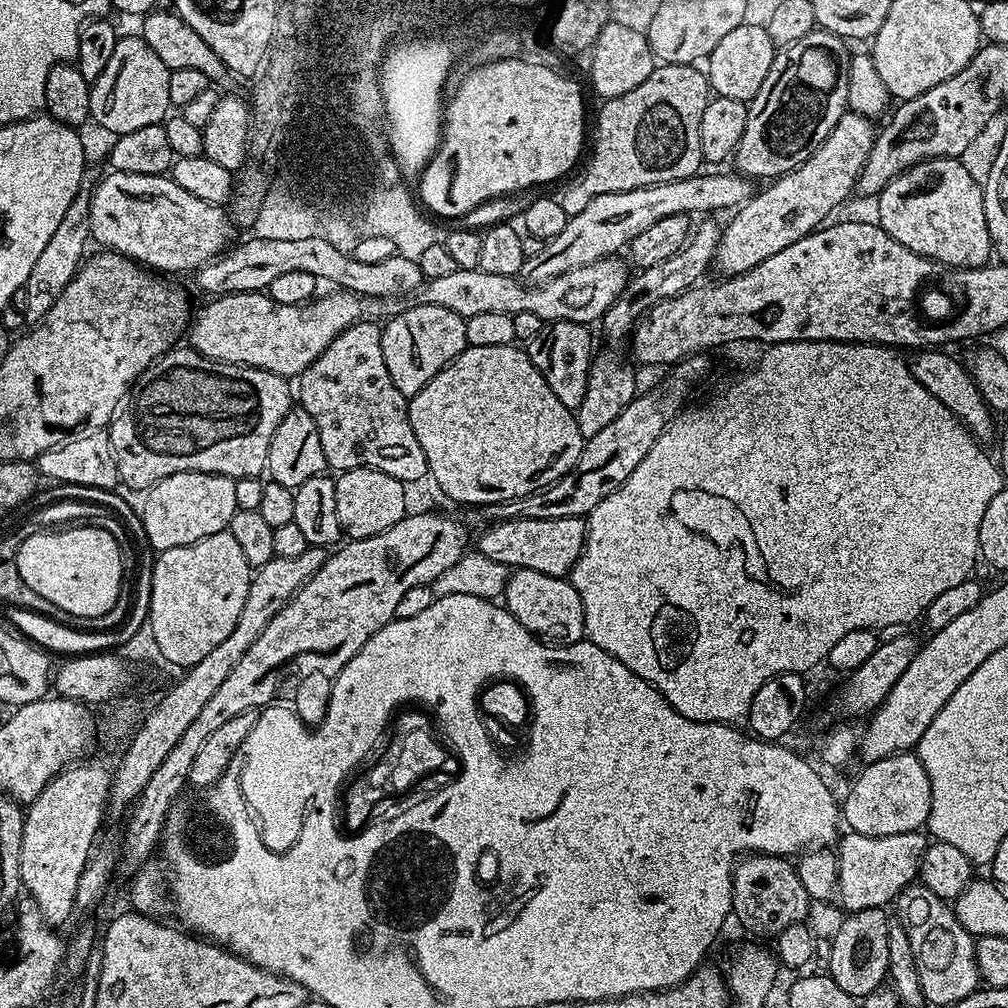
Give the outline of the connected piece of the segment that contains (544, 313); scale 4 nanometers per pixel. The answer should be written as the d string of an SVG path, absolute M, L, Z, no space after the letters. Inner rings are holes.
M623 259L599 260L590 266L558 274L549 280L541 280L529 286L515 276L506 274L486 274L478 268L456 268L454 274L442 278L424 280L415 292L411 293L412 304L446 306L454 314L462 317L474 314L538 314L546 322L569 320L575 324L592 326L610 310L613 302L622 294L630 279L630 268Z

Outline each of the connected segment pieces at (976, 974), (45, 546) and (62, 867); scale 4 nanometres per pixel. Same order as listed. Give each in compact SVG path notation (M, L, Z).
M913 882L907 888L900 891L900 895L894 901L896 908L895 919L906 930L906 938L910 938L910 950L914 954L914 962L918 962L918 979L922 982L922 994L930 1005L944 1004L951 1006L954 1002L962 1002L971 992L981 987L980 971L976 965L976 941L958 922L953 905L947 900L938 898L928 887L919 882Z
M64 526L59 530L36 530L33 536L25 535L15 556L18 574L22 574L22 582L34 590L34 594L42 594L46 602L54 602L58 610L66 610L66 614L78 614L82 618L98 618L98 614L106 614L114 602L122 599L120 583L124 580L126 563L121 548L114 535L106 529L91 526Z
M85 758L75 764L68 765L57 774L46 787L42 790L42 794L38 794L38 798L34 798L31 804L27 805L24 814L24 825L22 826L22 850L20 851L20 882L25 893L32 895L31 903L40 912L44 923L49 926L60 926L56 924L64 924L68 920L68 915L73 915L76 903L74 902L74 894L78 890L78 878L82 878L82 870L86 866L88 857L93 855L94 845L97 843L98 835L96 831L100 828L100 823L106 820L106 809L108 806L108 791L112 785L112 772L100 760L92 760L93 758Z

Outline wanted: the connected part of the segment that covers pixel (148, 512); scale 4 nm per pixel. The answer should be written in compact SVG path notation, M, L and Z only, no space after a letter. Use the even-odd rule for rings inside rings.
M179 472L162 478L147 489L142 507L143 539L157 553L178 546L190 546L210 534L225 531L238 511L234 498L236 480L213 472Z

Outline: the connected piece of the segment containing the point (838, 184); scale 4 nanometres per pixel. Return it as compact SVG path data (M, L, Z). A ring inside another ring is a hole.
M845 110L818 150L799 164L795 172L775 177L769 188L761 192L759 189L741 208L731 213L732 221L722 228L715 263L721 264L728 274L745 272L770 258L770 254L786 250L786 246L798 242L798 238L821 227L852 188L857 187L862 166L866 166L866 158L870 158L870 150L876 141L877 129L872 128L872 124L869 117Z

